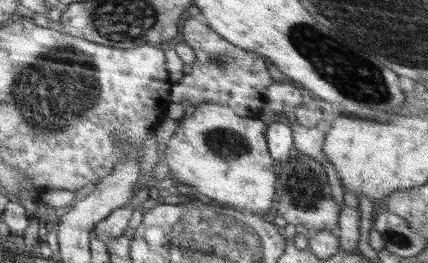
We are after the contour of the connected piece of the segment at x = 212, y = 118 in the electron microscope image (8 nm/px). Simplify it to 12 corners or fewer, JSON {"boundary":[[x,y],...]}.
{"boundary":[[200,103],[166,146],[177,184],[265,216],[262,120]]}

